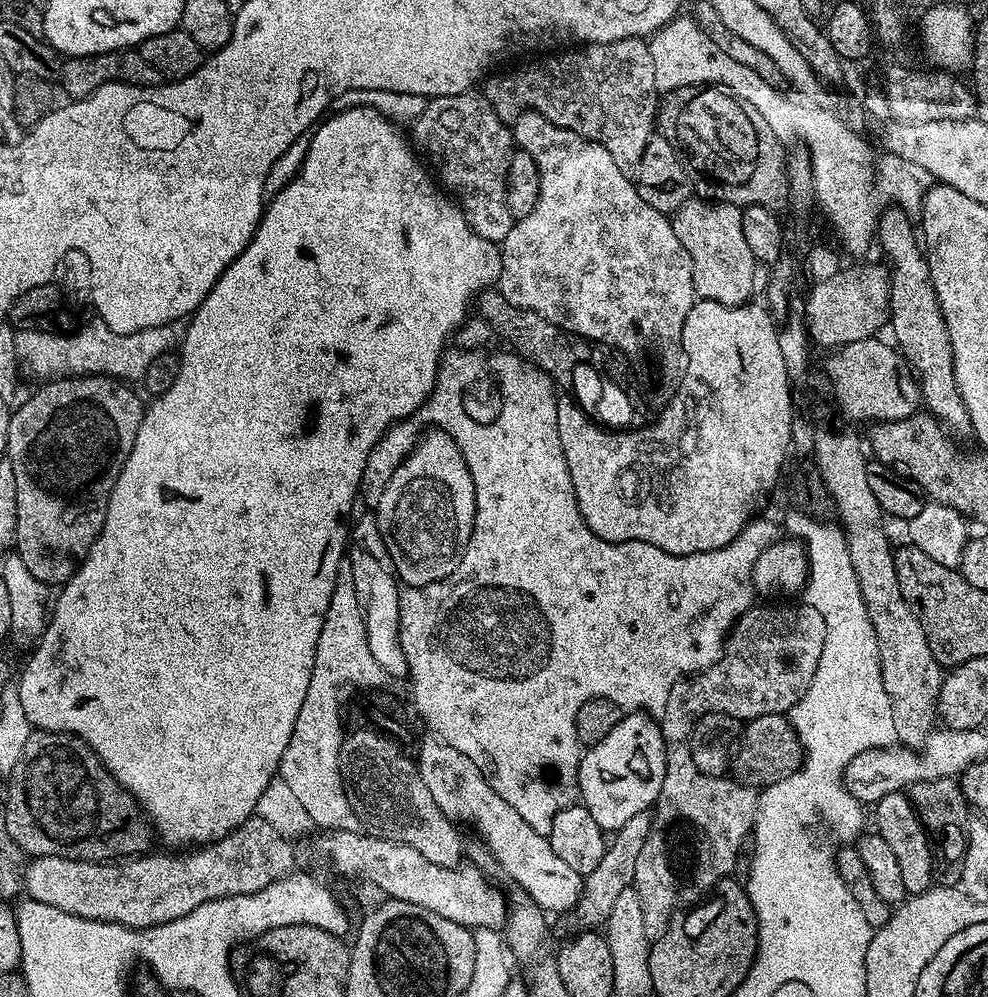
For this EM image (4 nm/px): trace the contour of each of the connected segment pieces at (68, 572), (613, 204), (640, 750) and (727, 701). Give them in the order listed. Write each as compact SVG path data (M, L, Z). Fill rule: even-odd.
M74 376L50 380L39 385L40 388L20 409L13 411L8 418L8 447L6 459L14 466L14 487L18 496L18 528L16 530L16 542L14 545L15 555L22 558L22 562L30 569L30 574L38 578L43 584L49 586L62 586L78 570L78 566L88 557L88 551L98 538L98 534L104 525L106 510L110 502L110 494L114 490L114 482L134 446L134 438L138 434L138 426L142 422L146 411L145 405L140 405L136 397L135 387L121 382L111 376Z
M523 112L511 121L510 127L515 147L521 152L530 154L530 158L534 158L538 168L540 193L530 214L526 214L526 218L516 220L510 234L506 234L506 238L502 242L500 249L502 270L498 281L498 291L504 295L506 302L510 302L522 310L534 310L534 314L546 318L556 328L568 324L568 328L576 328L576 332L588 332L588 336L593 336L596 340L602 336L602 330L606 330L606 328L628 328L628 326L636 328L636 332L642 330L644 334L650 334L650 336L652 334L658 334L662 338L682 336L682 326L686 322L686 314L690 314L692 305L696 303L698 297L692 281L690 254L686 254L682 242L678 242L678 234L674 234L671 219L665 213L654 210L654 206L650 206L650 202L642 202L635 183L629 177L628 180L624 177L627 176L625 169L619 168L614 162L614 158L610 158L610 154L598 142L587 140L570 130L554 126L537 112Z
M638 711L621 715L618 726L602 738L602 742L591 745L580 757L580 774L578 777L578 796L585 808L590 810L594 822L605 833L615 833L616 829L626 826L634 814L648 812L655 805L662 790L662 778L666 774L666 754L659 723L653 717Z
M806 603L798 607L753 606L743 613L733 625L725 640L724 652L714 666L704 668L687 678L682 678L680 692L688 692L688 704L700 708L704 700L704 715L722 713L747 722L766 714L786 714L791 711L813 681L818 660L825 645L826 626L822 614Z

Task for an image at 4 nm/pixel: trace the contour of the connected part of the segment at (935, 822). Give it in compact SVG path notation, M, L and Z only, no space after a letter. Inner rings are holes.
M944 777L919 781L910 788L910 799L916 816L928 833L934 853L934 880L939 887L951 888L960 884L963 858L968 845L970 805L960 788L959 779Z

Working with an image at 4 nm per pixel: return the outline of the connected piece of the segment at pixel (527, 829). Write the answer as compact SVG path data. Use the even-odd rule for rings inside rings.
M428 744L428 748L418 748L418 767L422 774L422 782L426 782L426 787L438 802L438 810L446 814L449 820L461 822L460 820L469 820L477 837L483 840L484 845L492 852L492 857L496 860L499 871L504 871L518 887L524 891L523 895L532 903L537 904L539 908L544 909L545 913L564 912L576 907L580 901L580 890L582 887L582 878L550 846L547 836L538 834L533 828L522 819L522 814L514 810L504 798L498 798L495 790L488 785L488 780L476 768L471 767L468 759L458 750L454 750L448 744L444 748L436 748L436 744Z

